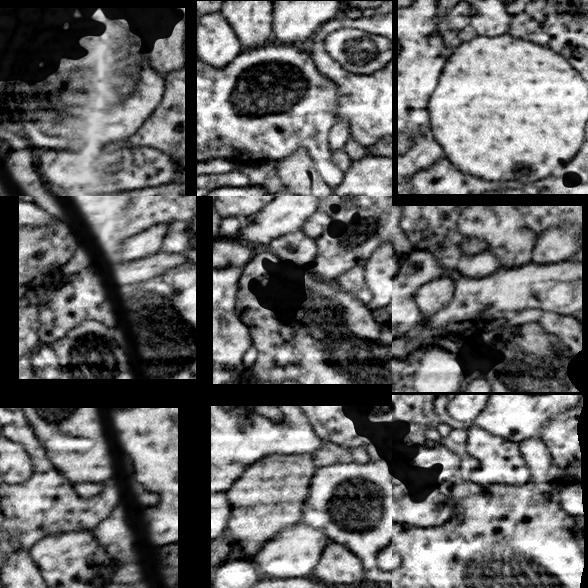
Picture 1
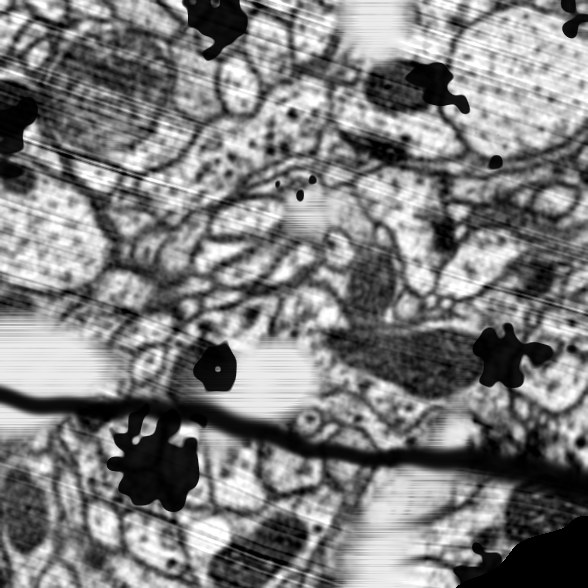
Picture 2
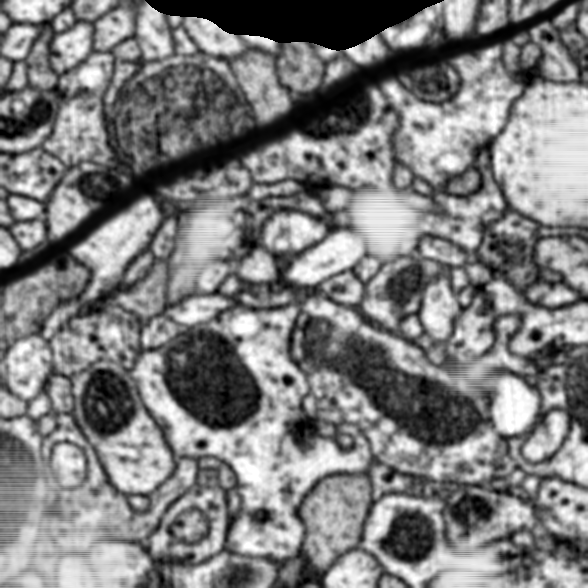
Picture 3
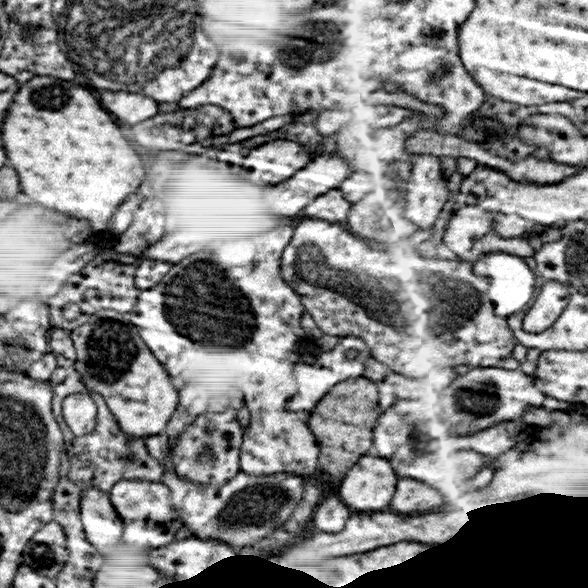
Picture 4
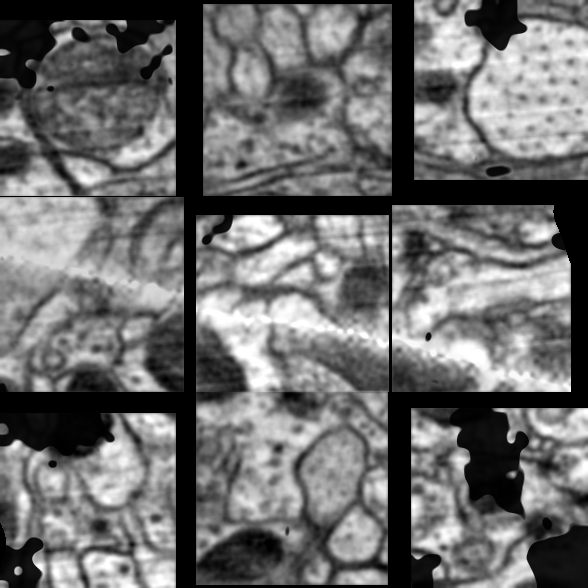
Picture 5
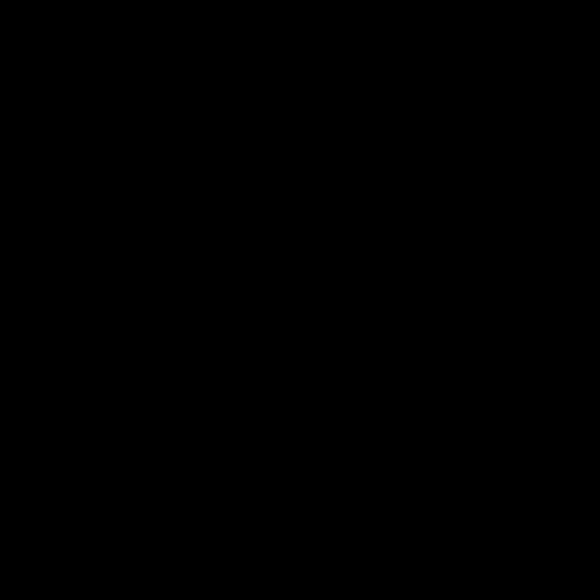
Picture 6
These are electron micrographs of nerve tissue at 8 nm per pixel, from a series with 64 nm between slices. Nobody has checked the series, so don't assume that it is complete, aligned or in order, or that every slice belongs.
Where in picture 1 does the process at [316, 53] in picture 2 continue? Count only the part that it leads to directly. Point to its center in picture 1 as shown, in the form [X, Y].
[302, 6]

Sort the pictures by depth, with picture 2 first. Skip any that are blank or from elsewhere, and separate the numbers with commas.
2, 5, 4, 3, 1

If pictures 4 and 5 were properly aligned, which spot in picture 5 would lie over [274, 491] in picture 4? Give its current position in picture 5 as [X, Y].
[259, 542]

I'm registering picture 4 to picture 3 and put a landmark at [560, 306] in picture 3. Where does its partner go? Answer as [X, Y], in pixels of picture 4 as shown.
[546, 185]

